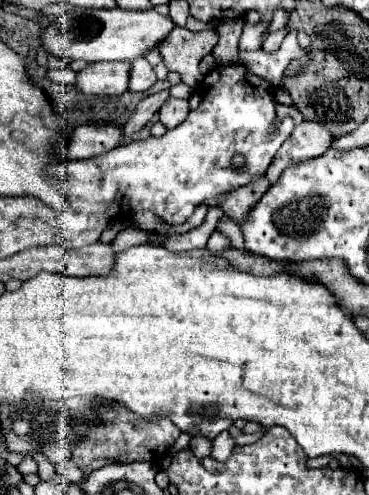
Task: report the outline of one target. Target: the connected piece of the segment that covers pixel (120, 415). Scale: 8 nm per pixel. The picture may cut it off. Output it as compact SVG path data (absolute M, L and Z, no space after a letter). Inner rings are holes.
M119 404L113 410L103 412L103 418L105 420L101 426L91 428L91 434L75 444L73 462L83 470L85 476L89 476L93 470L111 462L127 462L127 464L137 460L151 462L155 458L153 450L169 450L173 442L177 440L177 436L181 434L171 420L155 418L149 422L149 420L143 420L141 416L135 416L131 410ZM145 444L153 444L153 446L145 446Z

